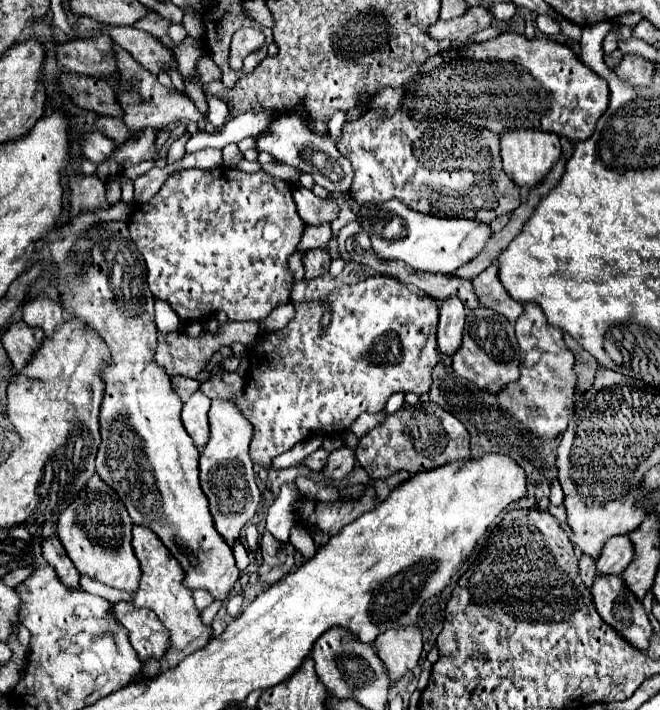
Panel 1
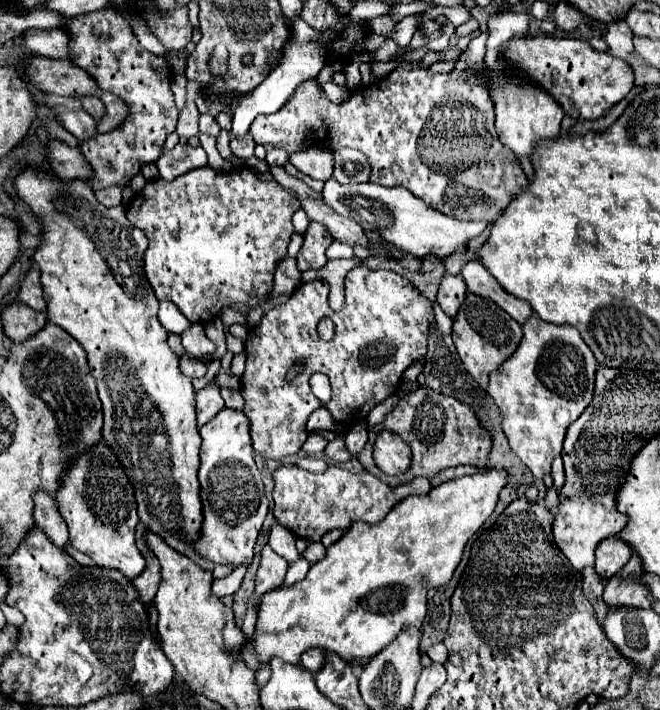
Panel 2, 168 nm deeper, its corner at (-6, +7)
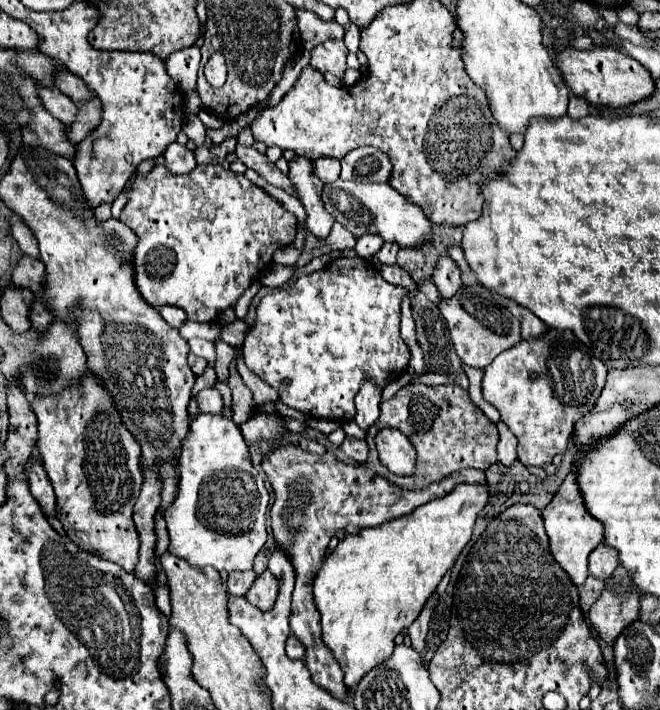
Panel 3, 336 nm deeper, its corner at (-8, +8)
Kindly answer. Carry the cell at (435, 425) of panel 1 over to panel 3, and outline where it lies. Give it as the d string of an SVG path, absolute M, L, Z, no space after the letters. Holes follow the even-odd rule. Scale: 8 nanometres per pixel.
M406 384L398 390L388 402L380 404L380 418L378 422L366 432L366 442L370 448L368 460L364 466L372 468L376 474L382 474L390 484L400 488L424 488L432 482L446 478L448 474L462 470L462 468L480 468L486 470L494 464L496 458L496 444L498 444L498 430L496 424L490 422L484 412L472 404L468 392L460 386L424 386L424 384ZM382 428L400 428L404 436L408 436L418 452L416 472L412 476L394 476L384 474L384 466L378 460L378 452L374 446L374 436Z

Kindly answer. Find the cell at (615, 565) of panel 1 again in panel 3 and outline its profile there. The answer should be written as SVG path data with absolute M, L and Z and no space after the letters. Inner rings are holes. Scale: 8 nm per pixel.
M608 544L596 546L594 552L590 554L588 562L590 562L590 572L592 572L592 576L596 576L596 578L600 578L600 580L606 580L606 578L616 570L616 566L620 564L618 552L616 552L614 548L610 548Z

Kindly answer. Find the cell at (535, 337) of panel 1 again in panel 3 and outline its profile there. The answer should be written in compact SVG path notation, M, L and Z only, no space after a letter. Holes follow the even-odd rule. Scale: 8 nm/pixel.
M548 328L542 336L522 340L514 348L498 354L498 358L484 368L482 394L518 438L518 460L528 468L544 468L556 454L566 452L574 424L594 408L606 372L608 368L572 330Z

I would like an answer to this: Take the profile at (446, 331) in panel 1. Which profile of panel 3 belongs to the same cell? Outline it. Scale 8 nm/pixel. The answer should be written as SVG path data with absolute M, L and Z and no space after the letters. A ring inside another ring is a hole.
M444 256L438 260L438 264L434 266L432 280L434 280L442 298L452 298L462 288L460 270L450 256Z

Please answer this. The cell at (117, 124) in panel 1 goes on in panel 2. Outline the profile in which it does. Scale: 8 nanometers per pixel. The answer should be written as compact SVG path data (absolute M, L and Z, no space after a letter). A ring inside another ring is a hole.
M98 95L82 97L82 99L80 99L80 103L82 103L84 111L88 111L94 119L100 119L100 117L104 115L104 105L102 105L102 101L98 99Z

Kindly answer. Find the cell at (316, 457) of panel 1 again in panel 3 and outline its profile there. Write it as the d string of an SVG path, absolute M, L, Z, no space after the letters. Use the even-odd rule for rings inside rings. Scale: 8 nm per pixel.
M346 436L346 440L340 444L340 450L342 450L346 456L354 458L356 462L360 462L360 464L366 462L368 446L366 446L364 440L358 440L358 438L350 438L350 436Z

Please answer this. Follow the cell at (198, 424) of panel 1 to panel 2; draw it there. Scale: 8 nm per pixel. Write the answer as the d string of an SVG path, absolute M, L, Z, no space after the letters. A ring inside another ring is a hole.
M208 383L202 391L196 391L198 425L208 423L220 409L224 409L224 399L220 397L220 389L214 383Z

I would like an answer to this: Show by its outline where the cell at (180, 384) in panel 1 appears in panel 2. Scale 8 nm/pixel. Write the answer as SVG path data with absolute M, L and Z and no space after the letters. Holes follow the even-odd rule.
M184 353L180 357L180 371L188 377L204 377L206 375L206 365L198 359L198 357L192 357L190 353Z

